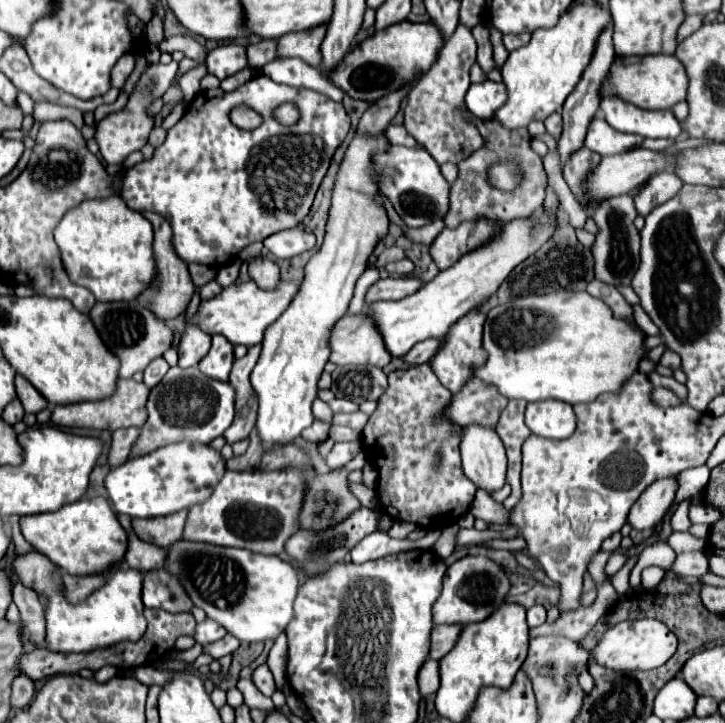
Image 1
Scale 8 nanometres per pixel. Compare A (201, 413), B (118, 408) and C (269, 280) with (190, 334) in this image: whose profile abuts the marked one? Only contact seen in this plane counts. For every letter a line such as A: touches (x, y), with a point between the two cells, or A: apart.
A: touches (186, 367)
B: apart
C: apart

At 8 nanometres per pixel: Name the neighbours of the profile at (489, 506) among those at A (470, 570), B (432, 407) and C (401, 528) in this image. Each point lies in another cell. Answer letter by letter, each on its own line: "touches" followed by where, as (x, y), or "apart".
A: apart
B: touches (473, 499)
C: apart

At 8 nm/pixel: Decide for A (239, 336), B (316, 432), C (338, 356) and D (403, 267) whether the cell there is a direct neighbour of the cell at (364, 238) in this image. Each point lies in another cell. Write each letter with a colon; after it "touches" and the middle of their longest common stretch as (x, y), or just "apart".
A: touches (282, 313)
B: touches (307, 427)
C: touches (329, 336)
D: apart

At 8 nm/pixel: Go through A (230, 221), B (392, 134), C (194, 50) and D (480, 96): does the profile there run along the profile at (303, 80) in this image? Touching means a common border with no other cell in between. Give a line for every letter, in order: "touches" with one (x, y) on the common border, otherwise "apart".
A: touches (301, 87)
B: apart
C: apart
D: apart

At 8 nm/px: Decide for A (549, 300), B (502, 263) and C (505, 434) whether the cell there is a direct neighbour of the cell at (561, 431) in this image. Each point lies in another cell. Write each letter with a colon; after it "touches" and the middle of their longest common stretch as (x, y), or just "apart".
A: touches (551, 399)
B: apart
C: touches (524, 419)

